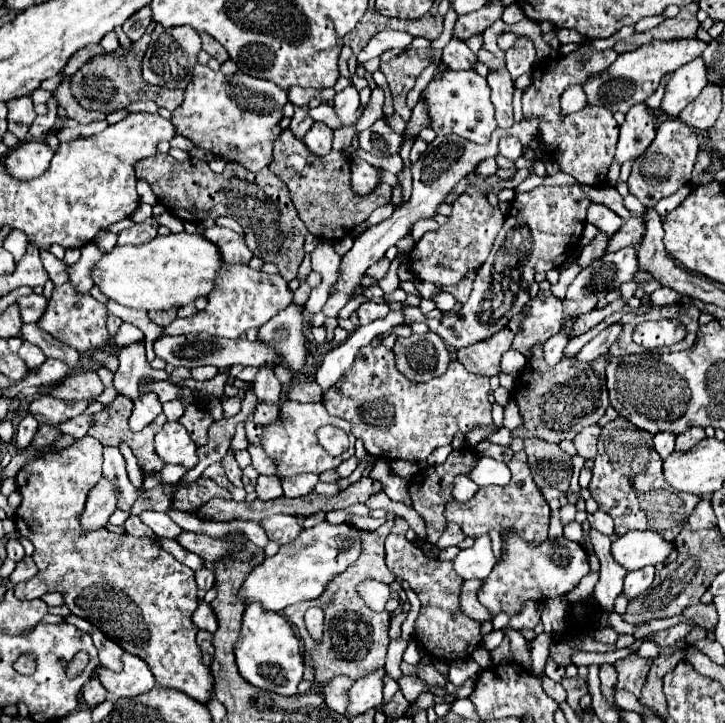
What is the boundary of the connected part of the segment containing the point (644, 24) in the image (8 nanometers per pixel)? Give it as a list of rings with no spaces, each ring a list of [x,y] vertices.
[[[663,15],[646,17],[638,21],[635,25],[636,32],[644,32],[658,26],[664,21]]]

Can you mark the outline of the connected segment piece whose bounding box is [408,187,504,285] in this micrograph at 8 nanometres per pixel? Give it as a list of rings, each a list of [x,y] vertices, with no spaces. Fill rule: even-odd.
[[[468,187],[466,193],[462,193],[454,205],[452,213],[448,215],[448,221],[440,225],[434,231],[424,233],[424,237],[418,241],[418,245],[408,255],[410,271],[430,283],[442,283],[442,285],[454,285],[464,279],[464,275],[472,269],[480,269],[486,261],[494,237],[502,229],[504,217],[498,207],[490,207],[486,195],[474,187]]]

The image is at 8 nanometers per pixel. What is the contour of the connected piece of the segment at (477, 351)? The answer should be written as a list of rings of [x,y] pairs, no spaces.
[[[523,313],[514,315],[512,321],[506,325],[506,329],[502,329],[494,337],[474,343],[468,349],[460,349],[456,353],[456,357],[466,367],[466,371],[474,373],[474,375],[486,375],[486,377],[498,375],[500,357],[511,348],[512,339],[518,333],[520,319],[524,319]]]

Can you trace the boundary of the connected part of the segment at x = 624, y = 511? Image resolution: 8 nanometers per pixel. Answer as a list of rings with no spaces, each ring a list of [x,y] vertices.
[[[616,417],[600,431],[598,455],[594,459],[588,491],[598,507],[614,519],[616,535],[624,535],[632,529],[656,531],[666,537],[666,541],[676,539],[690,511],[700,501],[700,497],[680,493],[662,481],[662,457],[654,451],[652,435],[630,425],[624,417]]]

